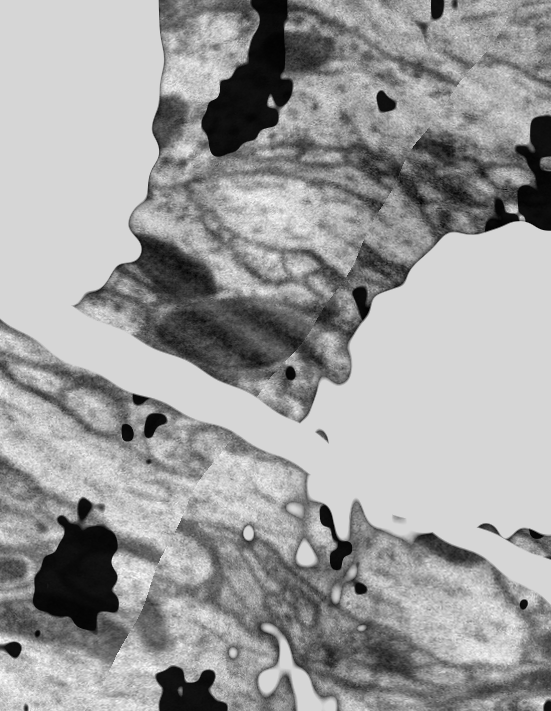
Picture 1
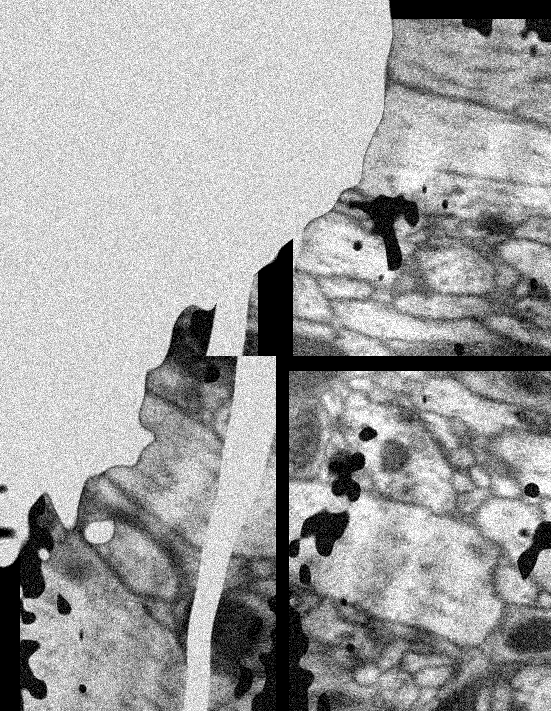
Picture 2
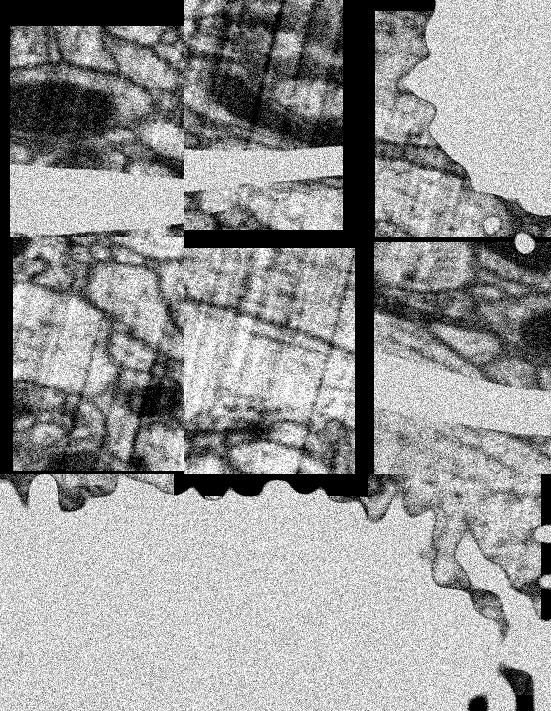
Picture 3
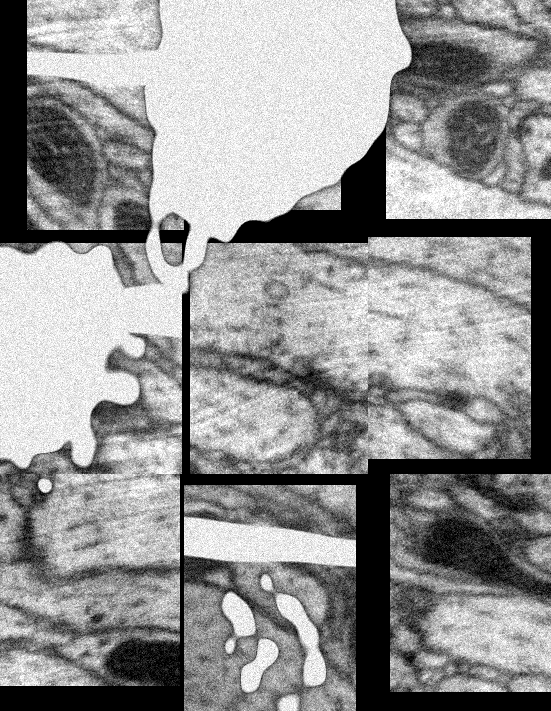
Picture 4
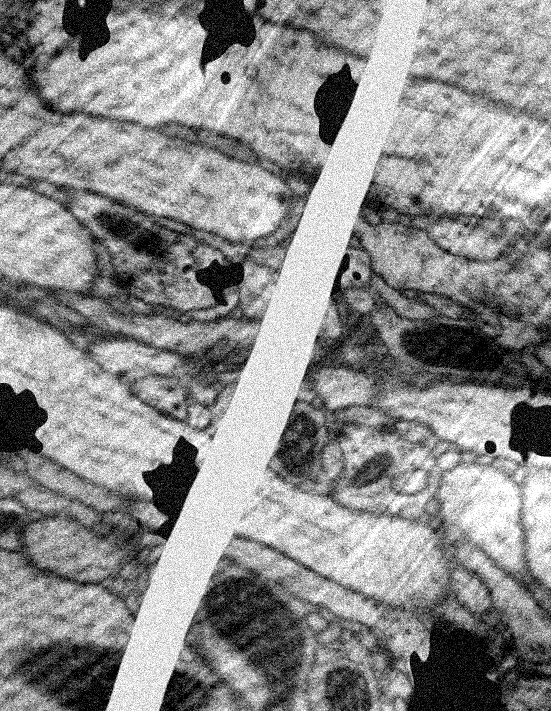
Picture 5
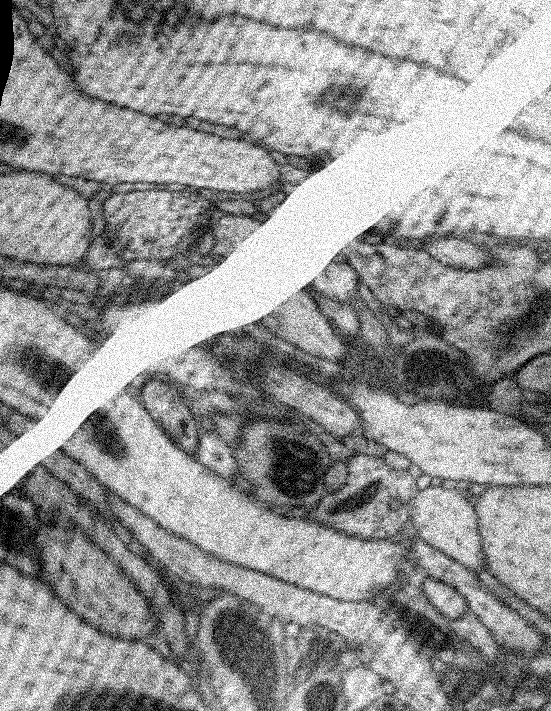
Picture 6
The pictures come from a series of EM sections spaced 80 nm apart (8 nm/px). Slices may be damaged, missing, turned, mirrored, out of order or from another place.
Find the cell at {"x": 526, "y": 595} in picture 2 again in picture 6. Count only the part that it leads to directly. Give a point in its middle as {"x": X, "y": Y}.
{"x": 445, "y": 599}

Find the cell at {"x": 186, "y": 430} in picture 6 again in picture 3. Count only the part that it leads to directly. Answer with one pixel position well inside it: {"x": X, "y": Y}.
{"x": 514, "y": 374}

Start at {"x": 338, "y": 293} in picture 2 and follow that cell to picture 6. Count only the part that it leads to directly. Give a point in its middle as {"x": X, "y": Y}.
{"x": 335, "y": 281}

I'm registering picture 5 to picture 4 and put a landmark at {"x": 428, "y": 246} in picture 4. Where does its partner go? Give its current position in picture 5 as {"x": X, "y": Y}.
{"x": 452, "y": 58}

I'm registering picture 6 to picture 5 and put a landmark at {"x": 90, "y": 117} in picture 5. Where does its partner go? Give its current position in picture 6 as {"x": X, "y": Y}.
{"x": 107, "y": 111}

